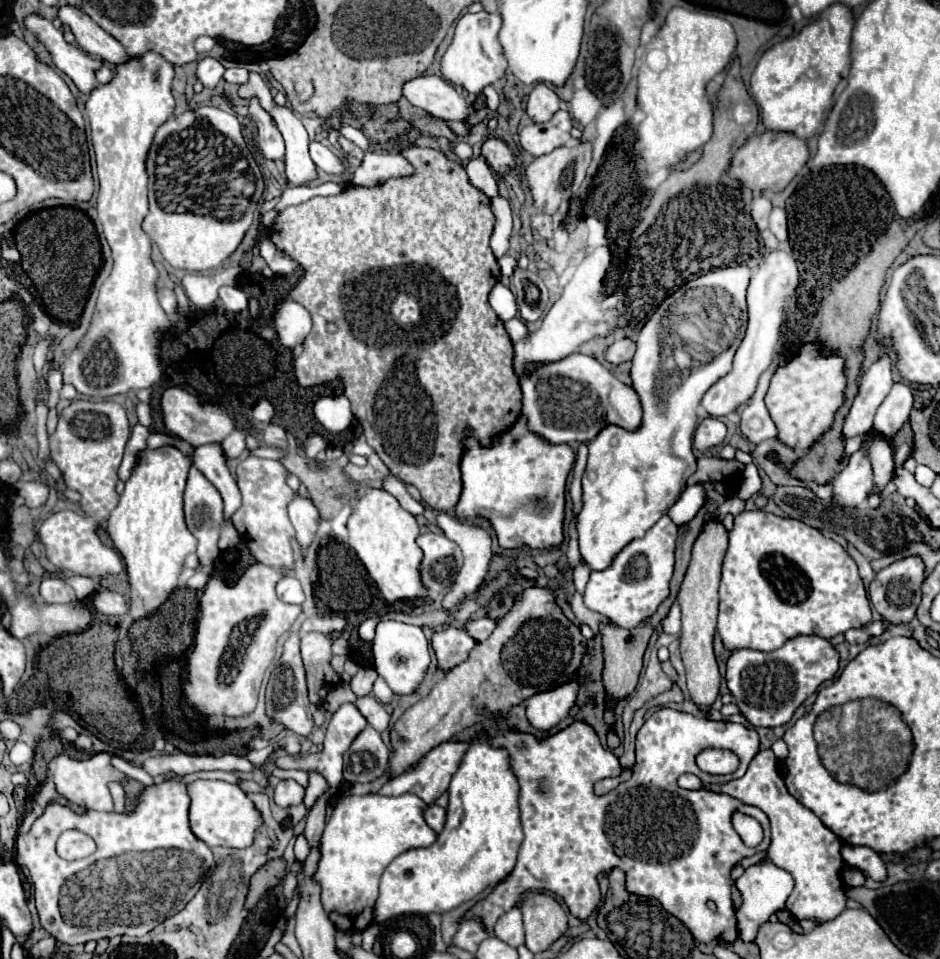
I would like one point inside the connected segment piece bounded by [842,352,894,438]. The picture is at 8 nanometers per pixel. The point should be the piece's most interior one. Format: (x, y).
(877, 380)

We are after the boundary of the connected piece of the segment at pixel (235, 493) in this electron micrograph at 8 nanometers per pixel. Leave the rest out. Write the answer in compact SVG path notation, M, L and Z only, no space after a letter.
M210 442L210 444L198 446L192 454L192 460L194 460L194 466L218 488L224 500L224 516L230 518L240 506L240 490L236 486L234 476L228 470L222 444Z

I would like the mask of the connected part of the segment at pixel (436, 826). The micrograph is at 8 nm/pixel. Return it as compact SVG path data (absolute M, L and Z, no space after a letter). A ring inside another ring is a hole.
M428 806L426 810L424 810L424 820L426 820L426 824L434 830L434 832L440 832L442 830L442 826L444 826L444 818L446 818L446 810L444 808L440 808L440 806Z

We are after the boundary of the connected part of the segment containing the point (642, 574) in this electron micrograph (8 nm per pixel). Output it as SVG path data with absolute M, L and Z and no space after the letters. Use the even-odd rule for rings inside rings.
M664 514L644 538L632 540L614 558L612 566L604 572L592 572L584 592L584 604L608 616L616 626L636 628L644 618L650 618L656 608L668 598L668 584L674 570L674 542L678 536L678 526Z

